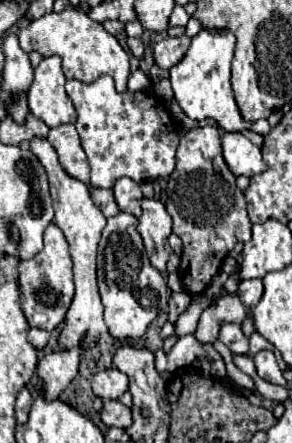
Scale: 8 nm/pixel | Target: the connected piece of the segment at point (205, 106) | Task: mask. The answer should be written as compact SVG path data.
M201 29L185 53L185 57L171 69L171 85L175 103L189 119L213 119L223 131L243 131L251 125L241 117L231 91L231 59L235 51L235 35L227 29Z

